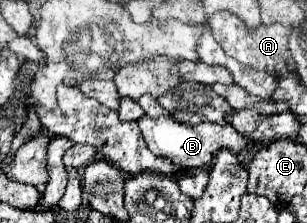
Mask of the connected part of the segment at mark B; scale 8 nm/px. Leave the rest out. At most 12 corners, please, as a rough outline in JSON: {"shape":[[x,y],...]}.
{"shape":[[143,116],[147,148],[179,168],[203,168],[249,138],[233,126]]}

